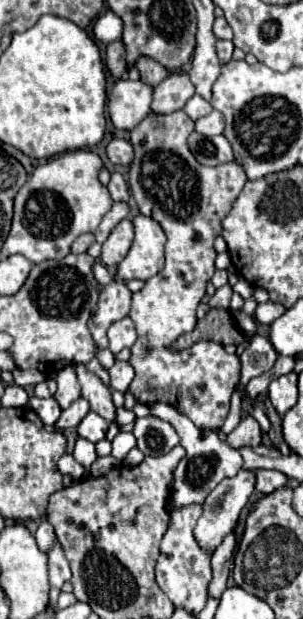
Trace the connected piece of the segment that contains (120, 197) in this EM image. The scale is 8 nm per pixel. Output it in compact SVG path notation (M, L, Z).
M111 173L111 181L109 181L107 189L109 189L113 201L127 201L129 199L129 187L127 187L121 173Z

